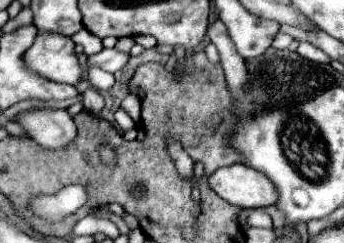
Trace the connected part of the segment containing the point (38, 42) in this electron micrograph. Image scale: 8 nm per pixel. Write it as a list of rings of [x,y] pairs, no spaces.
[[[39,33],[25,53],[25,63],[31,71],[57,83],[77,85],[81,79],[75,43],[59,33]]]

